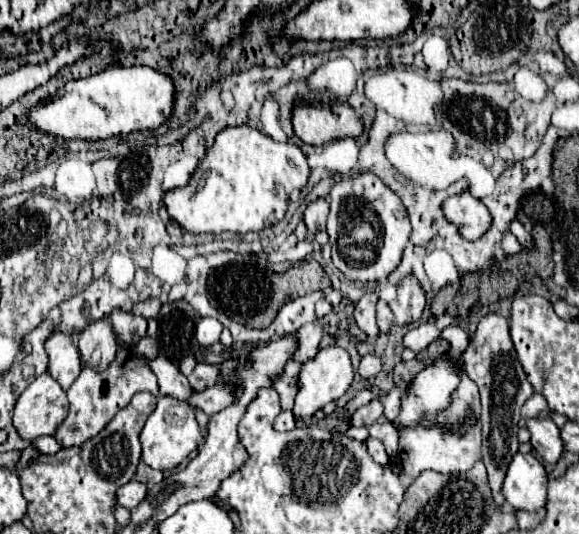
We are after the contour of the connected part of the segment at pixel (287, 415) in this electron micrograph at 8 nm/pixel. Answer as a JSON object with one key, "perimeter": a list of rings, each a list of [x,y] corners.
{"perimeter":[[[287,410],[287,412],[281,412],[275,422],[273,422],[273,428],[275,430],[293,430],[295,428],[295,418],[293,414]]]}

